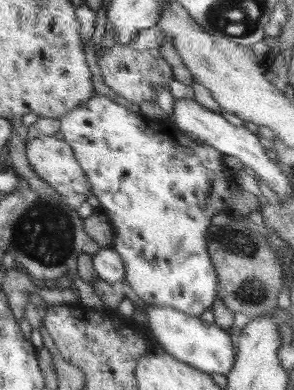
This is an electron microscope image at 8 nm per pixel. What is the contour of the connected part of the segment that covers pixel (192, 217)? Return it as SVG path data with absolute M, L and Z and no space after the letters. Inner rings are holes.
M96 94L88 100L82 101L82 104L79 104L78 108L67 112L59 119L61 122L59 131L63 134L63 141L72 147L78 164L82 167L88 182L91 184L91 194L94 194L98 198L98 208L108 216L114 227L116 238L114 238L112 248L120 255L120 259L122 259L122 263L126 267L126 282L130 284L132 290L147 305L171 307L190 316L199 317L204 312L211 310L218 297L216 287L219 281L206 247L205 237L208 227L211 225L210 220L212 220L214 214L220 214L220 212L229 213L234 210L240 212L243 217L248 217L251 210L260 211L262 207L256 195L249 194L241 188L239 191L235 189L235 186L238 186L236 183L236 174L223 163L225 154L216 147L200 144L197 140L190 138L182 131L180 132L179 128L172 122L167 122L166 126L162 126L162 124L150 124L150 121L142 115L130 111L128 108L108 99L104 95Z

